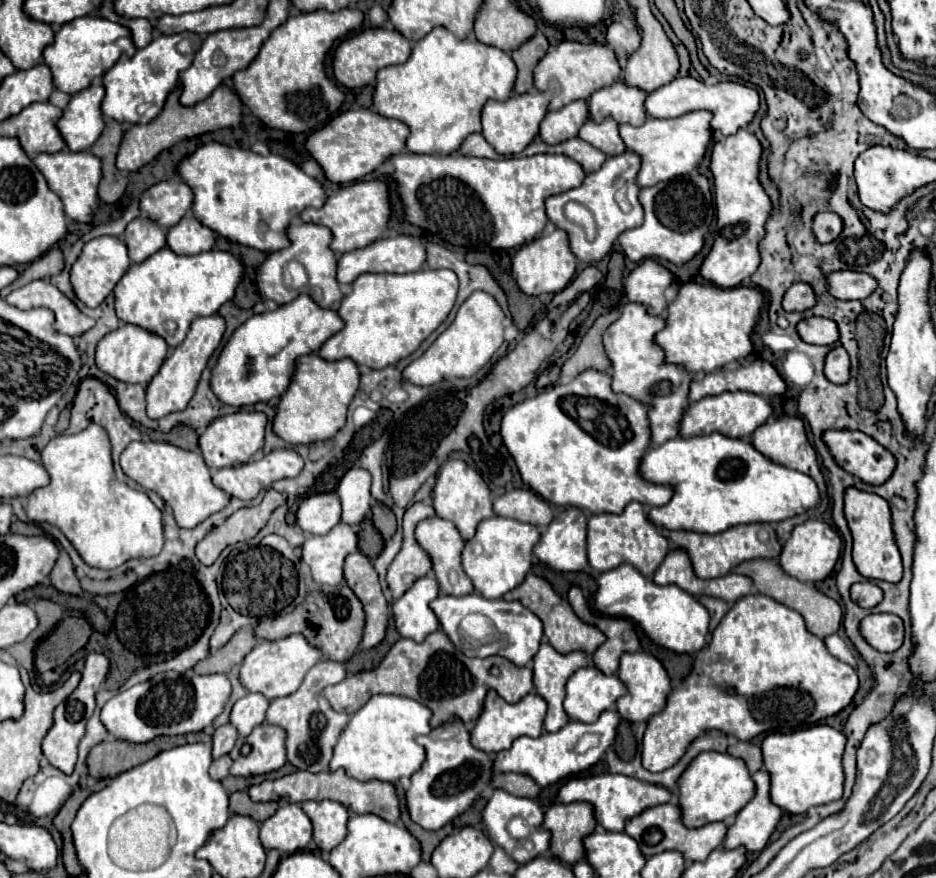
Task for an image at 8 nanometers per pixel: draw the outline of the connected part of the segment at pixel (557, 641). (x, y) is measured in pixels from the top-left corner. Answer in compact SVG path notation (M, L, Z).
M527 574L523 584L519 584L519 588L513 588L511 592L507 592L503 596L505 600L519 600L523 606L527 606L535 616L539 616L539 620L543 622L543 630L545 636L549 640L549 644L561 652L561 654L569 654L569 652L583 652L583 654L593 654L605 640L605 634L601 634L595 626L589 626L585 622L581 622L575 612L571 610L569 602L561 600L559 594L555 594L555 590L551 588L551 584L535 574Z

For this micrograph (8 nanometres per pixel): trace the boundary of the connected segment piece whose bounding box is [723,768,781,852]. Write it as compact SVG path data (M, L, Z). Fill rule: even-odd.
M765 768L755 772L755 796L737 812L735 824L729 826L723 848L747 848L747 852L761 852L777 822L781 820L781 808L769 798L769 774Z

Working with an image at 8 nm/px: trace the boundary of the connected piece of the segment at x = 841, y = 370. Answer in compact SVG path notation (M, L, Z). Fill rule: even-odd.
M843 346L831 348L829 354L825 356L825 366L823 372L829 382L833 384L845 384L849 380L849 356Z

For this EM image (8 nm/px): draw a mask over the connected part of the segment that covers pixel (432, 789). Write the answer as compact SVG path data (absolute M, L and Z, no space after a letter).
M461 722L441 726L427 736L419 736L417 742L425 748L427 758L411 776L411 786L405 794L407 810L411 820L417 822L421 828L439 830L441 826L463 814L475 802L475 798L481 796L481 790L489 786L493 758L477 750L469 742L469 732Z

